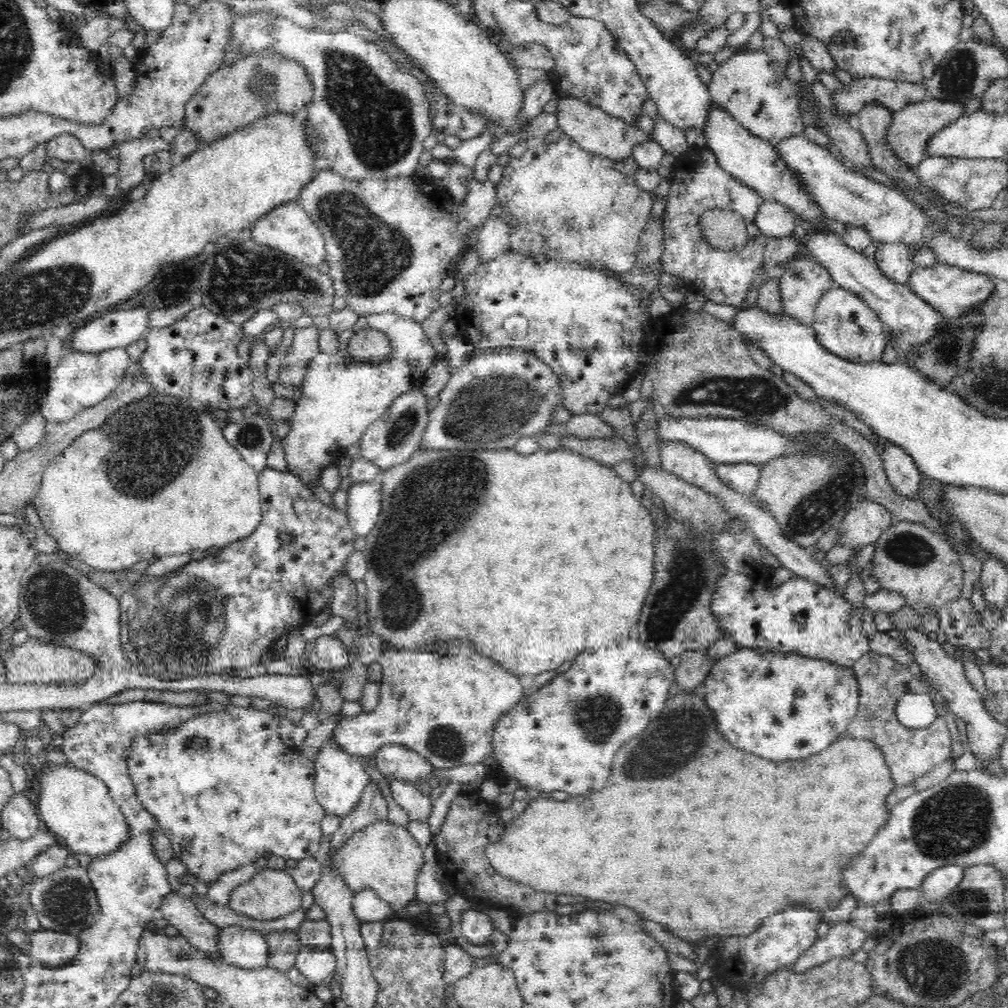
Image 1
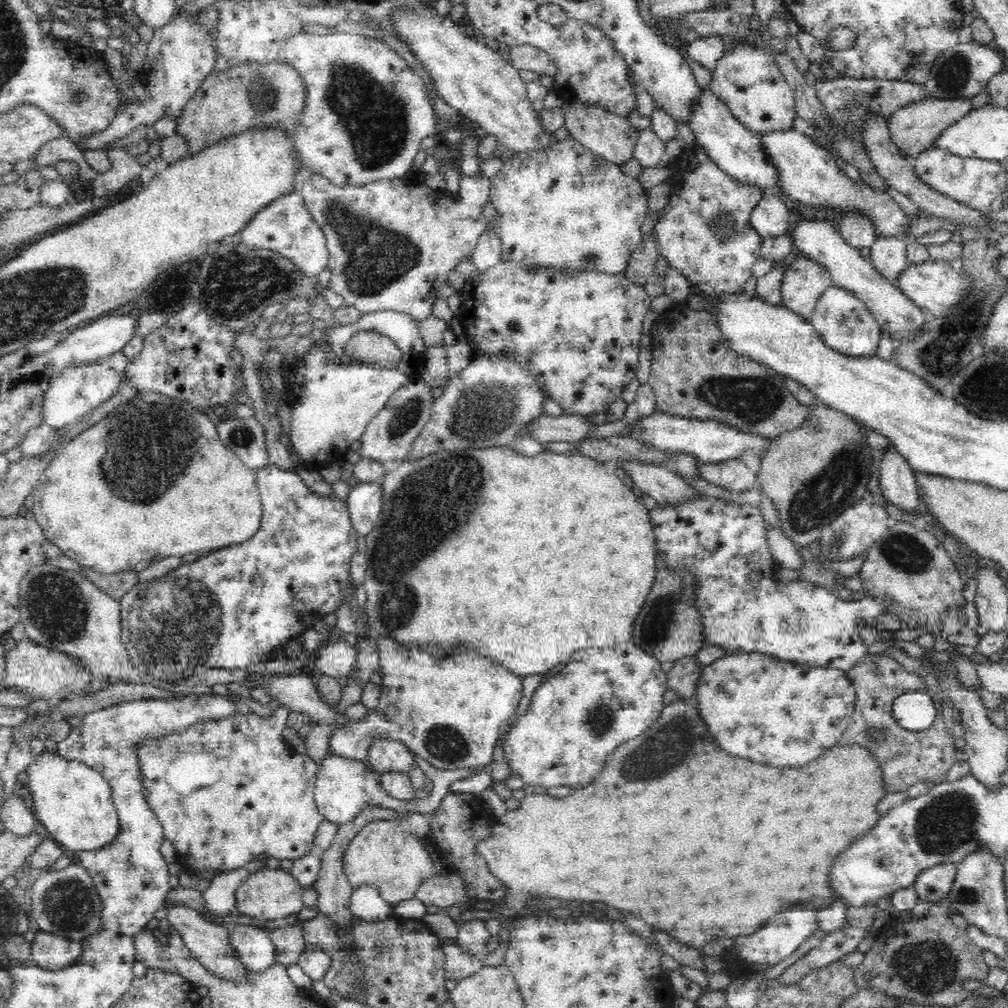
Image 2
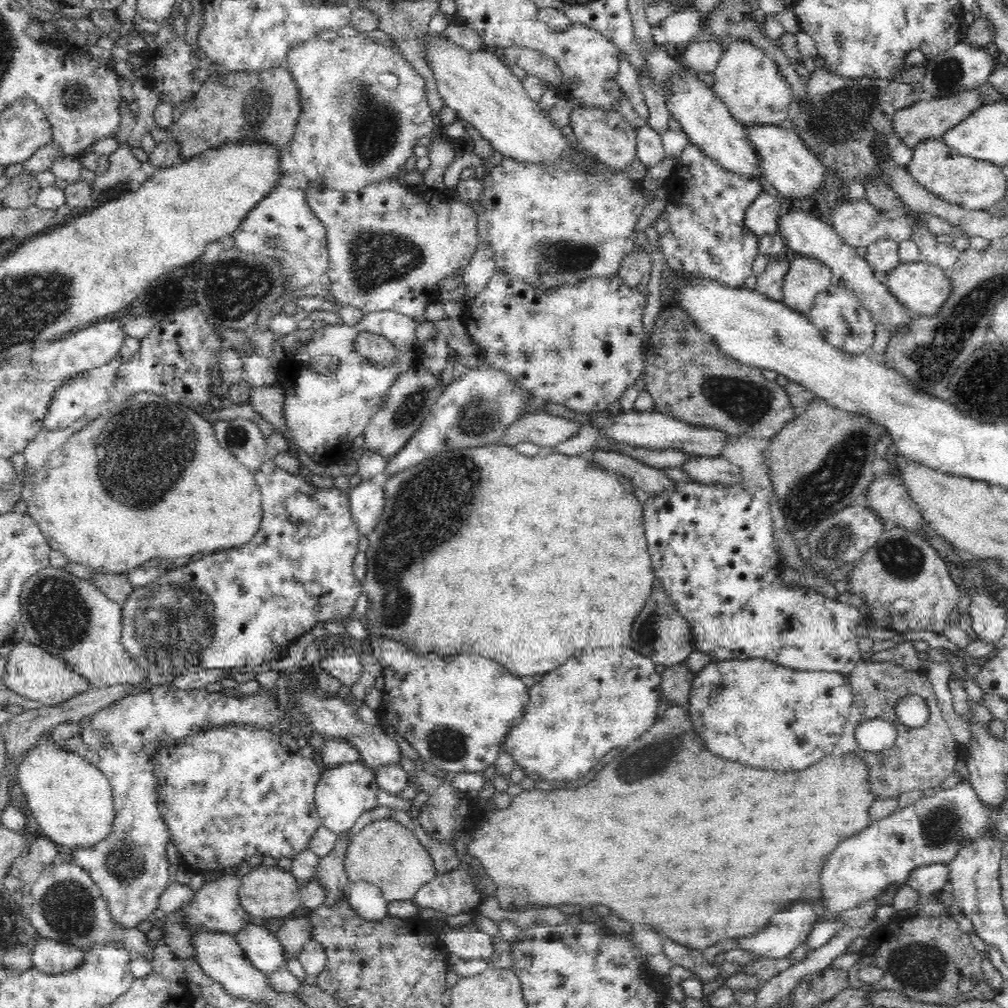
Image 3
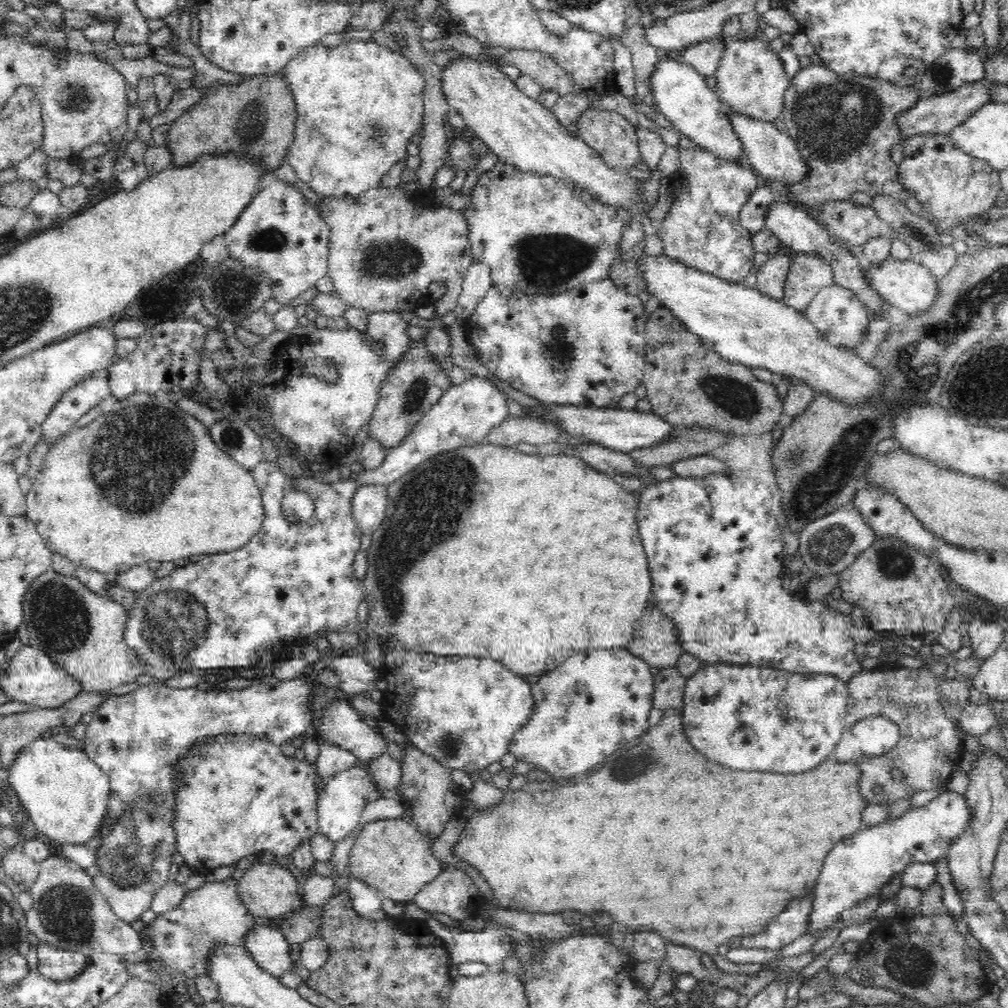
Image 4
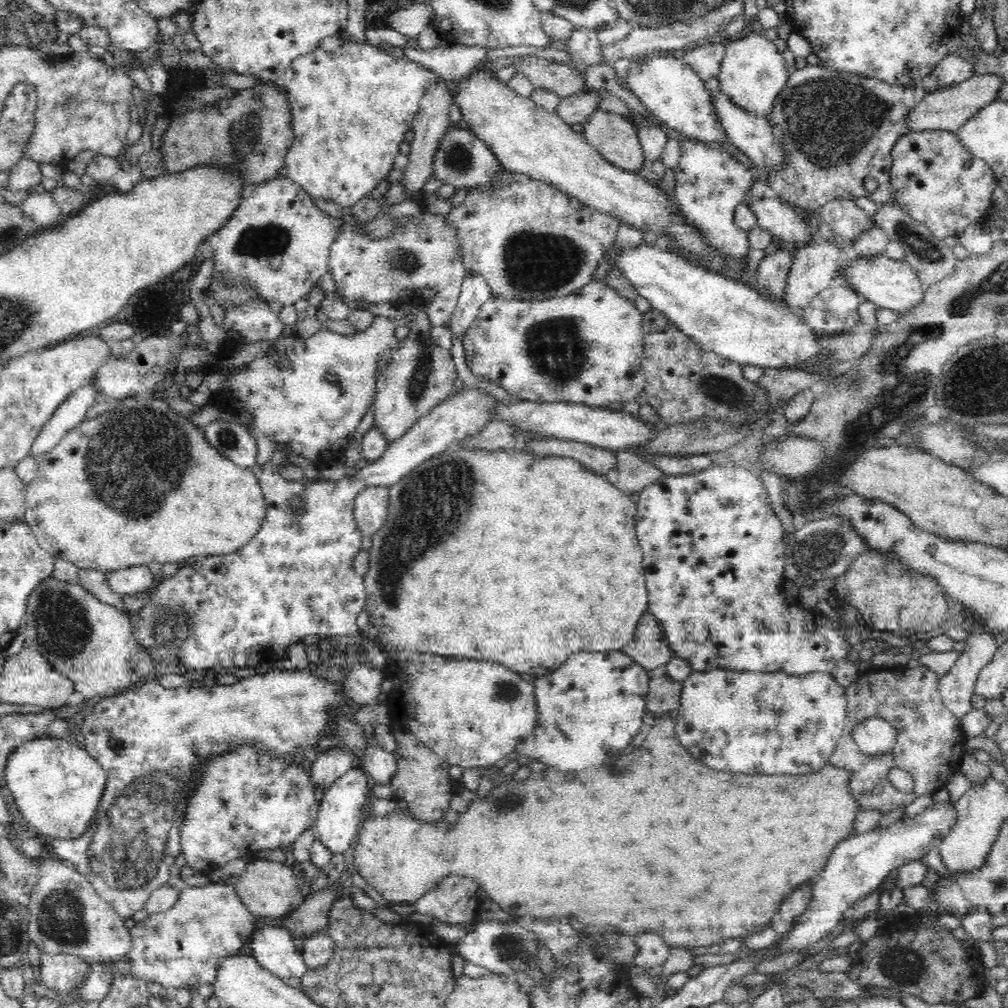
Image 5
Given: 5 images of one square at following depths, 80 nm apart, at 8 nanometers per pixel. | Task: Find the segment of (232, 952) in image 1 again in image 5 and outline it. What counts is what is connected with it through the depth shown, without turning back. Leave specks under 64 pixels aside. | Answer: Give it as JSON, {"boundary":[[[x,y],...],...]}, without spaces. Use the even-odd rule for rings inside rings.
{"boundary":[[[256,926],[248,947],[264,970],[286,982],[289,978],[304,978],[309,968],[294,946],[294,939],[284,927]]]}

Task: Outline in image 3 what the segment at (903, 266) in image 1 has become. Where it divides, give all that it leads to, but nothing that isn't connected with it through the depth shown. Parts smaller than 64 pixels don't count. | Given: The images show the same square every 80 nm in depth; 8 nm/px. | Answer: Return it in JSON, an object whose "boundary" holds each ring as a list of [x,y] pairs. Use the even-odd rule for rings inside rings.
{"boundary":[[[881,238],[871,244],[867,248],[866,260],[881,281],[886,280],[898,266],[903,264],[898,241],[891,238]]]}

